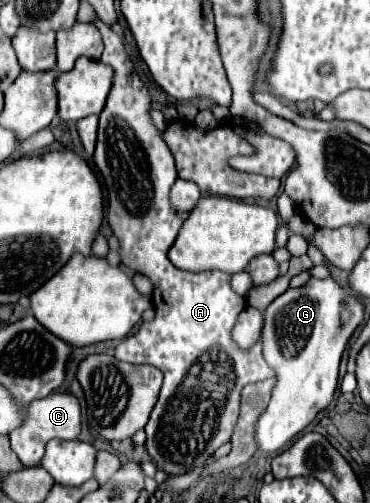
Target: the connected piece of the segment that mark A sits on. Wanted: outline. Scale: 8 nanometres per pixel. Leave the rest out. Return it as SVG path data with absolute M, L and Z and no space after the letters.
M100 19L92 21L104 39L104 53L102 63L114 69L112 89L108 93L106 105L100 113L100 127L98 127L98 143L94 151L94 163L100 171L102 185L108 193L108 223L114 235L120 241L120 257L122 263L132 269L134 273L146 275L152 285L152 303L156 309L156 317L148 323L142 323L138 333L126 337L116 347L116 359L128 363L148 363L158 367L164 373L164 387L160 397L150 413L146 423L146 449L154 457L156 467L166 475L182 475L192 471L194 467L206 463L210 455L224 443L230 441L232 429L238 421L240 411L240 391L248 383L264 381L274 377L274 371L262 357L262 343L256 343L252 349L242 351L230 337L230 331L236 323L240 311L246 309L246 299L230 289L230 275L222 271L204 271L204 273L190 273L174 267L168 259L168 249L172 247L180 227L182 217L170 205L170 187L176 181L176 167L174 157L162 139L162 133L150 119L152 97L148 85L140 79L134 61L128 57L124 49L124 39L118 37L106 23Z

